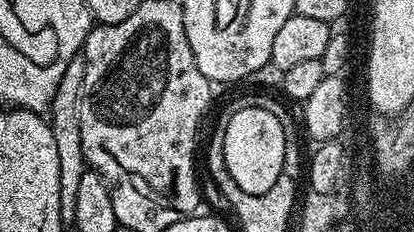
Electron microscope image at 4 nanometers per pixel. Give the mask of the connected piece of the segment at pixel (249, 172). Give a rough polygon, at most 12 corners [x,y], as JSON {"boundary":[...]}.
{"boundary":[[265,108],[234,113],[225,165],[242,191],[284,175],[285,131]]}

